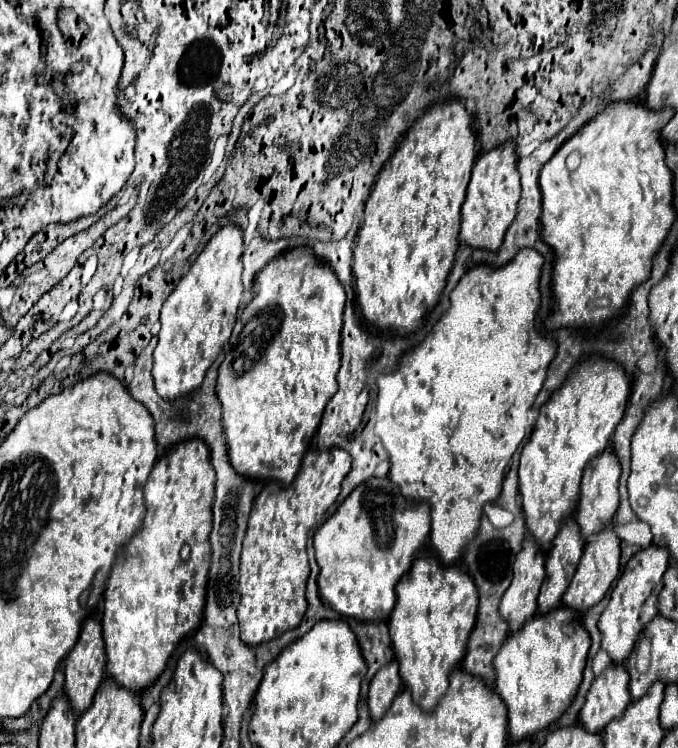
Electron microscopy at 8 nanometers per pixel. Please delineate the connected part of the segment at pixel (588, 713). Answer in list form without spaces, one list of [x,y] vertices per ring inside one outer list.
[[[609,664],[587,692],[587,702],[579,714],[581,726],[589,732],[603,732],[613,718],[619,718],[627,704],[631,704],[627,684],[627,668],[623,664]]]

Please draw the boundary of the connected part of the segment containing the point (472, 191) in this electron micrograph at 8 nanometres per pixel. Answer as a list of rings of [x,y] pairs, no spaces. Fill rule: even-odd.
[[[509,140],[485,154],[481,154],[471,170],[471,180],[467,186],[467,198],[461,208],[460,241],[473,248],[483,248],[495,252],[517,214],[517,202],[521,198],[517,154],[515,144]]]

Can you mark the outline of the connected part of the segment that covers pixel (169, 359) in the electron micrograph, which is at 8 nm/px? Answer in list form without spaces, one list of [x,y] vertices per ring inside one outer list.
[[[237,224],[223,226],[211,236],[203,252],[179,280],[161,308],[161,332],[153,354],[153,380],[157,394],[167,400],[187,396],[197,390],[207,368],[215,362],[223,344],[229,340],[243,296],[243,230]]]

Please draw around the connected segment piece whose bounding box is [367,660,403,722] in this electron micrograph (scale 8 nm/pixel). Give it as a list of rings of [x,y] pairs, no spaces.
[[[391,660],[375,674],[375,678],[371,680],[371,686],[369,686],[369,700],[367,700],[371,718],[375,722],[385,716],[387,708],[391,706],[391,702],[397,696],[397,692],[401,690],[401,686],[403,686],[403,682],[399,676],[397,660]]]

